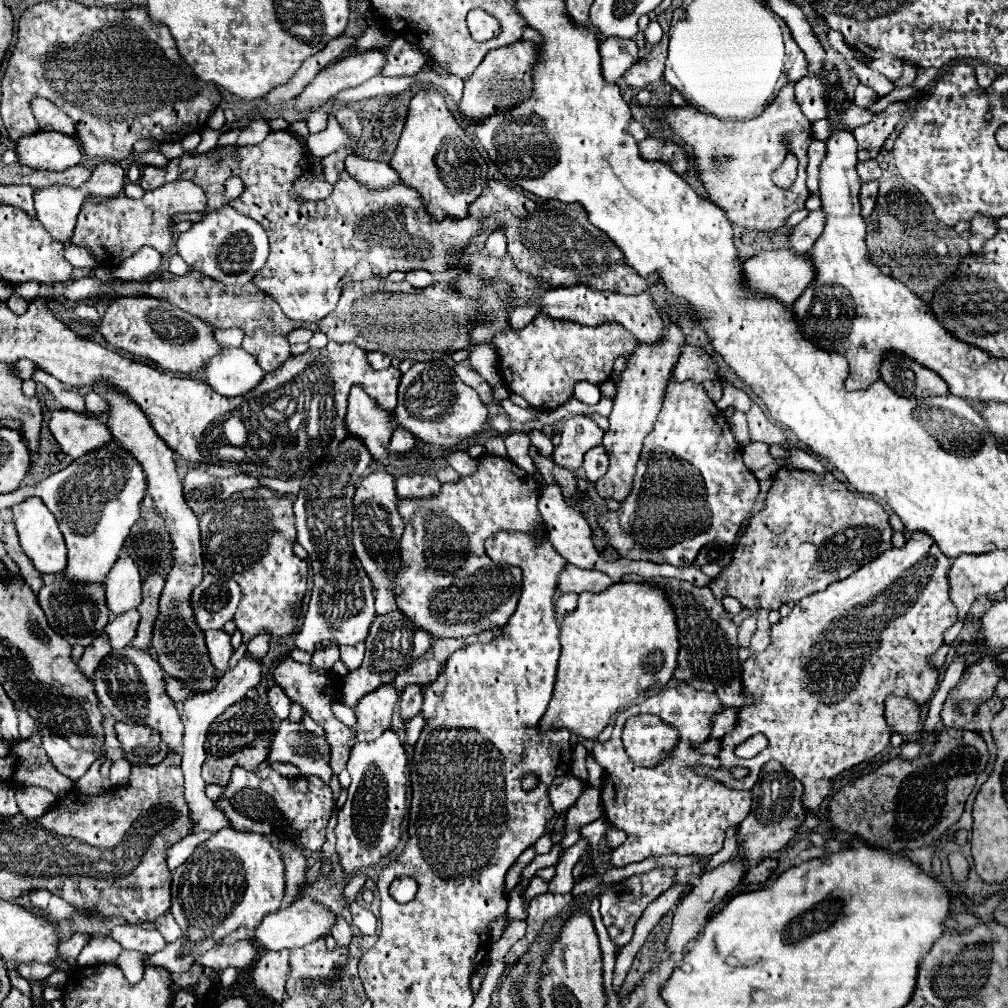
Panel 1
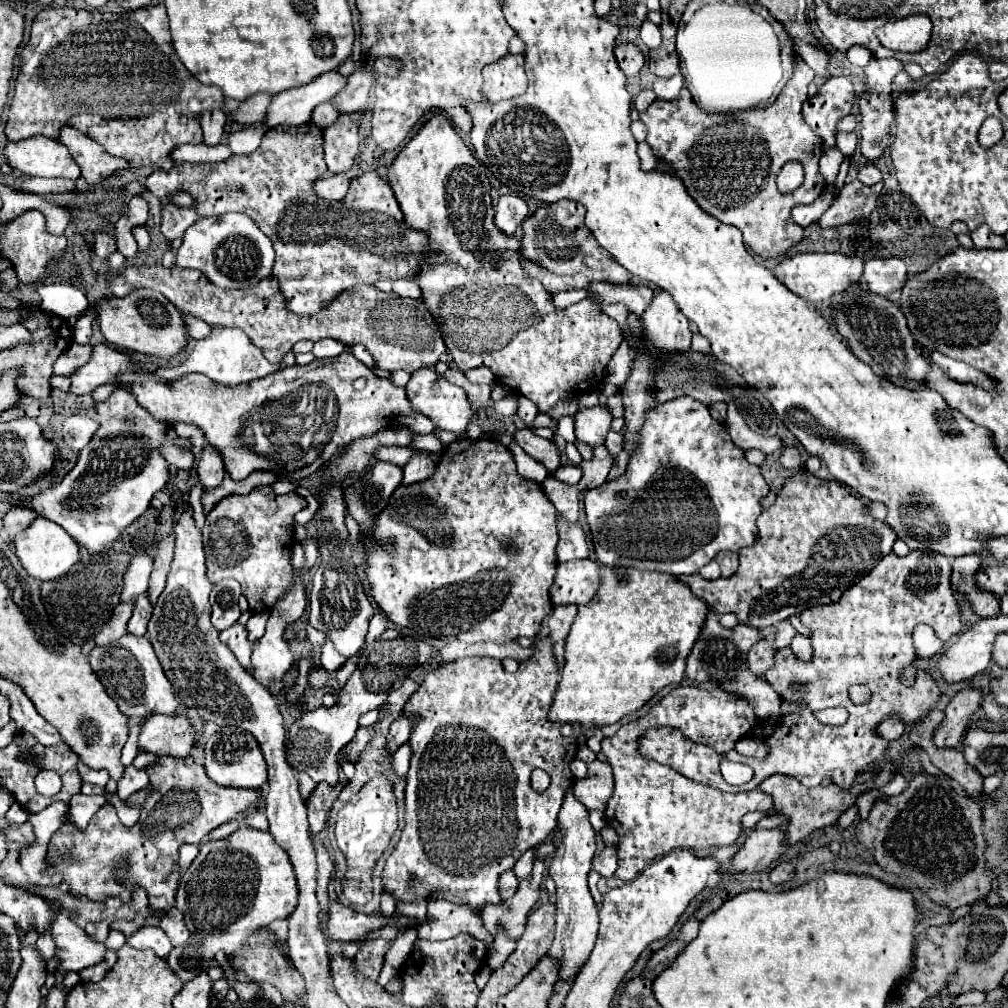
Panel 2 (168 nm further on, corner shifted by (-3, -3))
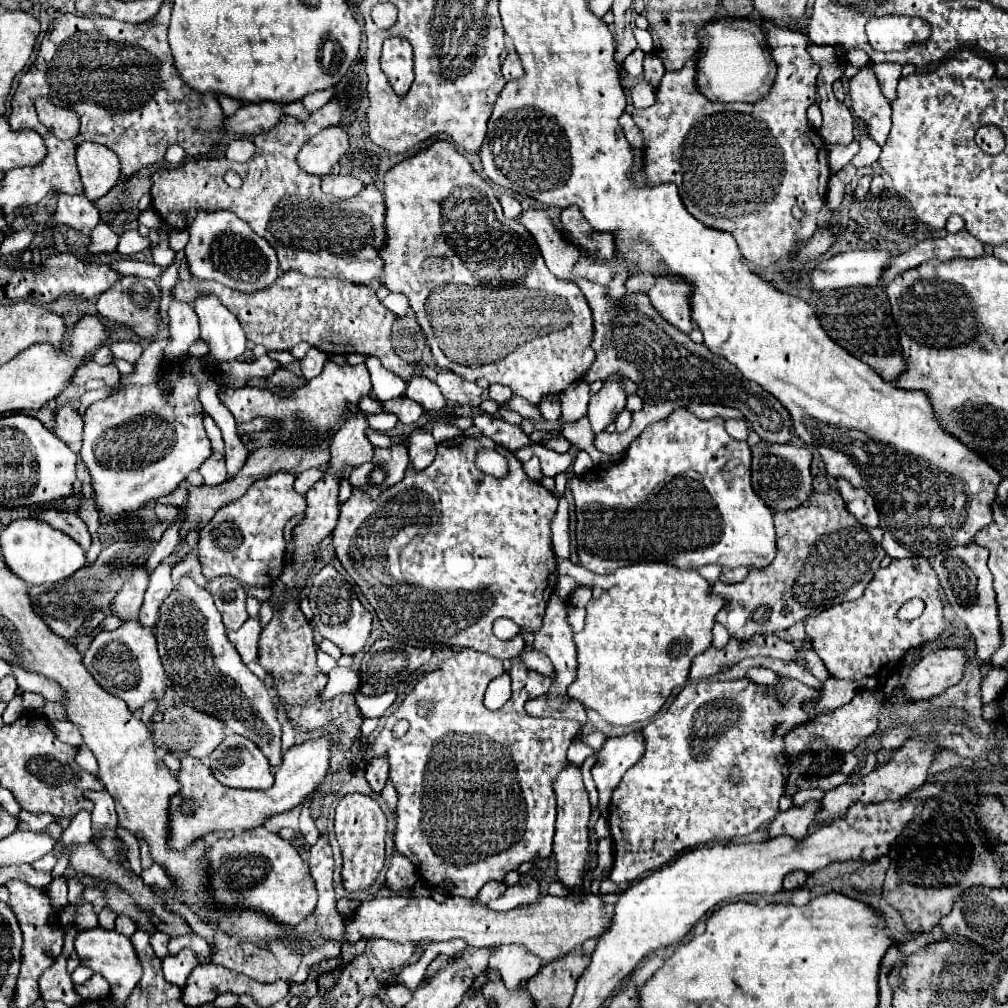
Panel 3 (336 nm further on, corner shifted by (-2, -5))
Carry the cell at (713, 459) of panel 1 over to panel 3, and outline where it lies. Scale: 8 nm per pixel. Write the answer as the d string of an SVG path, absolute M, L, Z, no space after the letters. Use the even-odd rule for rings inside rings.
M676 409L668 419L656 421L648 425L626 449L620 461L612 465L598 465L592 467L584 475L574 475L570 479L570 491L574 497L576 505L576 549L578 549L578 565L586 567L588 571L596 575L608 575L614 573L618 567L642 563L642 561L664 561L682 569L698 569L702 565L720 565L720 567L748 567L748 569L764 569L770 565L776 557L776 533L774 533L774 513L758 501L760 497L754 493L752 483L750 483L750 447L746 441L736 441L732 439L726 429L724 429L724 419L714 417L714 419L698 419L686 409Z

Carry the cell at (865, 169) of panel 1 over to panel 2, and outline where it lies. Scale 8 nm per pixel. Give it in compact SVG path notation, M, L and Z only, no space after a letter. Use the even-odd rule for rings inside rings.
M863 165L861 167L861 171L859 171L859 181L861 183L865 183L865 185L875 185L875 183L879 183L883 179L883 175L881 175L881 171L875 167L875 165Z

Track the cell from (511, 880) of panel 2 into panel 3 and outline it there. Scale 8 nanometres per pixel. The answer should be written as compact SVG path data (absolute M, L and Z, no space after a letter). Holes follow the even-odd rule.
M490 881L490 883L486 883L486 885L480 889L480 893L478 893L478 901L488 903L488 901L492 901L492 899L498 899L504 891L506 891L506 885L504 885L504 883Z

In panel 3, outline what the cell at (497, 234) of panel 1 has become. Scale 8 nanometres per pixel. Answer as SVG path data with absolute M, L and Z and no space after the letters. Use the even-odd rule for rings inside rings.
M502 195L502 197L500 197L500 205L502 205L502 209L504 209L504 215L510 217L510 219L516 219L516 217L522 213L520 203L518 203L514 197L510 197L510 195Z

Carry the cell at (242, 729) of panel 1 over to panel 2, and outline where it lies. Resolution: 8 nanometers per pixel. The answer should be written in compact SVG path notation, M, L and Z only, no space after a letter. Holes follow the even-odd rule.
M223 727L205 743L205 771L207 777L223 787L257 789L267 781L267 765L257 739L241 727Z

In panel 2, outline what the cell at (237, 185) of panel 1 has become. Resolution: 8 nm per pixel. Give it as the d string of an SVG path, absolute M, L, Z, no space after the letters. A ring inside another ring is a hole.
M225 213L195 221L185 231L183 245L177 249L179 267L203 271L213 285L223 289L253 287L261 279L267 279L271 275L273 259L275 251L269 237L245 213Z

